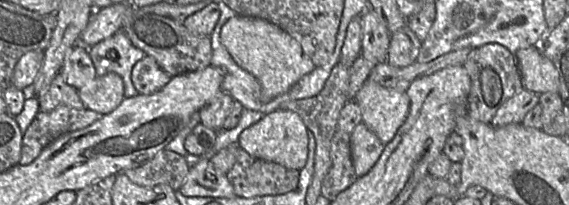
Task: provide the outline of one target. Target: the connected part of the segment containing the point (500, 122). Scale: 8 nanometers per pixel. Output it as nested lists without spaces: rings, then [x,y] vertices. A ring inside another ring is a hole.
[[[522,87],[520,91],[499,107],[490,124],[502,127],[508,124],[521,123],[527,112],[539,101],[539,95]]]

